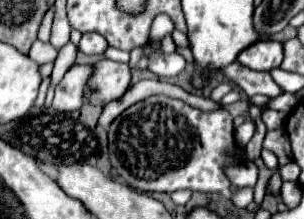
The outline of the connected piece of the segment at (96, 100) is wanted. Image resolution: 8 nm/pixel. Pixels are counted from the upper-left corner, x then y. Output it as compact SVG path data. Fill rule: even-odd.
M101 58L93 64L93 78L89 78L89 94L85 94L85 104L105 106L125 94L131 82L131 70L127 64Z

